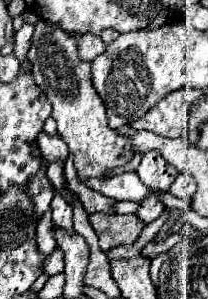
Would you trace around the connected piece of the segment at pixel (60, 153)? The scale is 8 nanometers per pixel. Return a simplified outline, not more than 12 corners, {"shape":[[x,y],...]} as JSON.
{"shape":[[41,131],[37,141],[47,161],[67,159],[69,149],[59,135]]}

